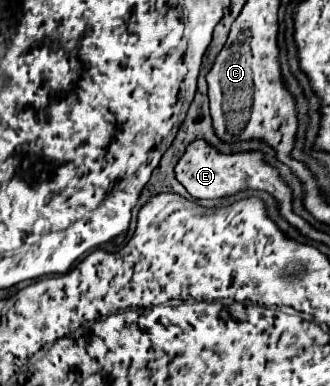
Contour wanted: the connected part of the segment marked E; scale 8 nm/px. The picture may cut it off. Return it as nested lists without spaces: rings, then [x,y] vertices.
[[[199,139],[199,141],[193,141],[185,149],[183,157],[179,159],[179,163],[175,167],[175,173],[177,173],[177,181],[195,199],[217,199],[217,197],[235,195],[243,189],[259,189],[259,191],[267,191],[279,203],[281,215],[287,221],[293,217],[293,213],[291,213],[291,189],[287,187],[287,183],[283,179],[277,177],[277,171],[273,167],[263,163],[261,153],[221,155],[209,143]]]

